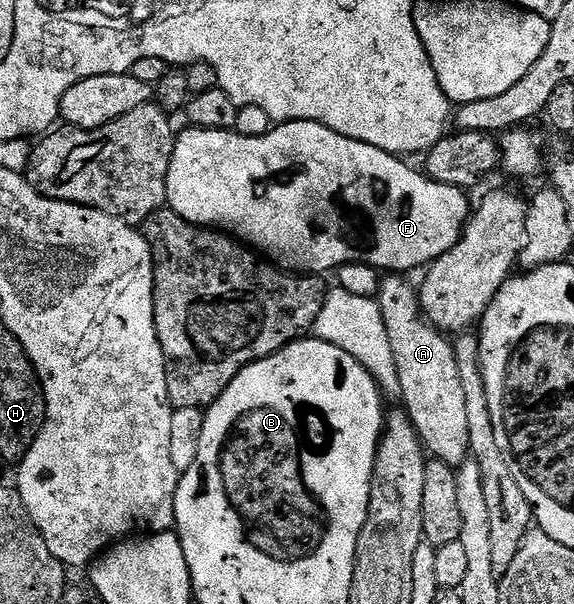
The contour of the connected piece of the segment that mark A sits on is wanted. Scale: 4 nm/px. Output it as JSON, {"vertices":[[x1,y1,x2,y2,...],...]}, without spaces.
{"vertices":[[387,274,377,284,379,309,385,318,389,346,393,346,395,364,399,368,399,392,408,404,403,403,409,409,424,449,434,459,455,468,470,455,469,422,466,421,466,401,461,394,455,349,443,332,424,319,416,285,407,280,410,279,399,274]]}

